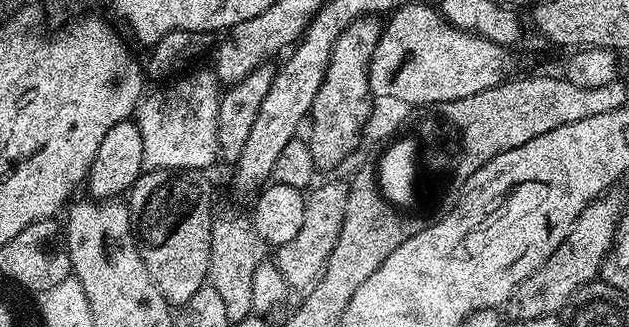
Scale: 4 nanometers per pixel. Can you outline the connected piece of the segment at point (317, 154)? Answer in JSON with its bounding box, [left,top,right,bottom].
[308,17,383,171]

